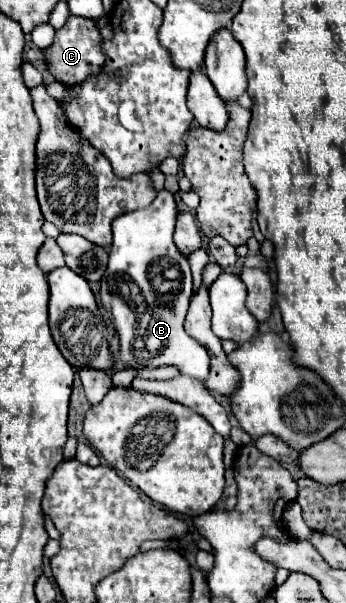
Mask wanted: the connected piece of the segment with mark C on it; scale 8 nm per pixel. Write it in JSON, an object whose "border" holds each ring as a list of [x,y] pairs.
{"border":[[[70,16],[66,24],[60,30],[56,30],[54,42],[42,52],[46,56],[48,72],[54,76],[56,82],[66,84],[66,86],[78,86],[84,82],[84,78],[100,74],[106,62],[104,48],[102,48],[102,36],[100,36],[96,22],[90,18],[82,18],[82,16]]]}

